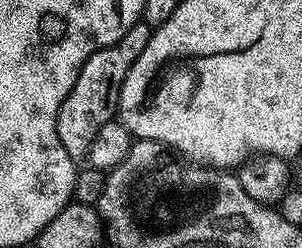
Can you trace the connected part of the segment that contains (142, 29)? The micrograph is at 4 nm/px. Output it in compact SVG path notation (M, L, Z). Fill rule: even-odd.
M139 21L115 44L107 48L99 48L83 65L79 72L79 80L75 80L75 88L63 100L63 104L57 113L57 131L59 141L63 148L67 148L67 156L75 160L88 159L92 152L92 144L100 134L104 125L114 121L121 104L121 89L123 80L127 80L127 72L131 72L131 64L139 56L143 56L143 48L147 48L147 40L151 40L154 27L148 26L146 22Z

